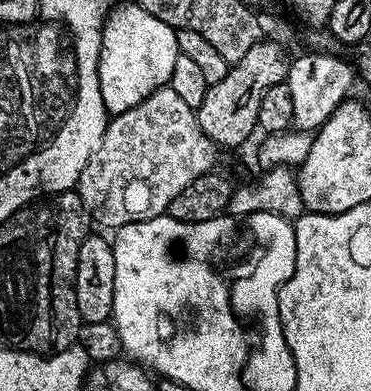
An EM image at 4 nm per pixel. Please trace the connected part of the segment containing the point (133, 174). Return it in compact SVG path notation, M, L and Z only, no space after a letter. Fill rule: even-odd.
M166 85L109 121L102 144L82 172L78 193L95 225L119 228L129 221L158 218L186 184L215 167L216 153L218 147L202 132L194 107Z

